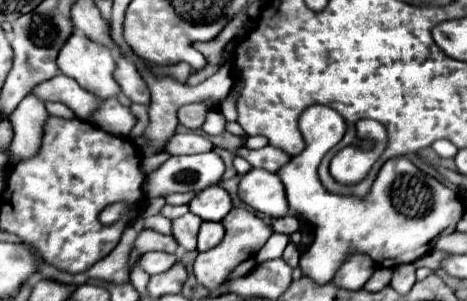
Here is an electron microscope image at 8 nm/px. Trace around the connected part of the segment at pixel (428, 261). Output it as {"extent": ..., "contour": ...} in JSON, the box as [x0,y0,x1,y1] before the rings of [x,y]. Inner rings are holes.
{"extent":[415,251,451,271],"contour":[[[429,251],[427,255],[423,255],[421,259],[417,259],[415,261],[415,267],[429,267],[431,271],[435,271],[439,265],[441,265],[441,261],[445,259],[445,257],[449,257],[451,253],[447,253],[447,251]]]}

